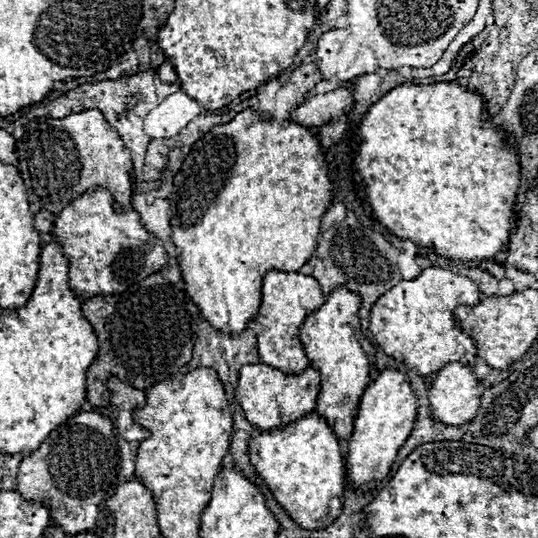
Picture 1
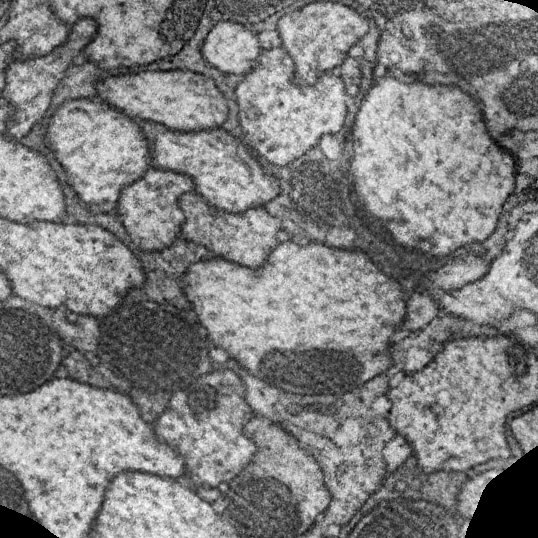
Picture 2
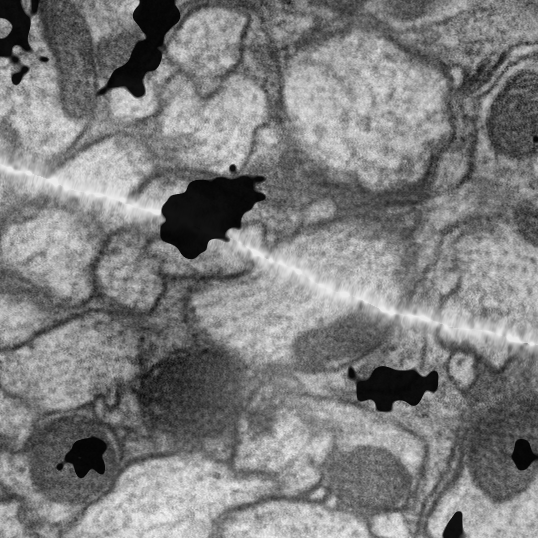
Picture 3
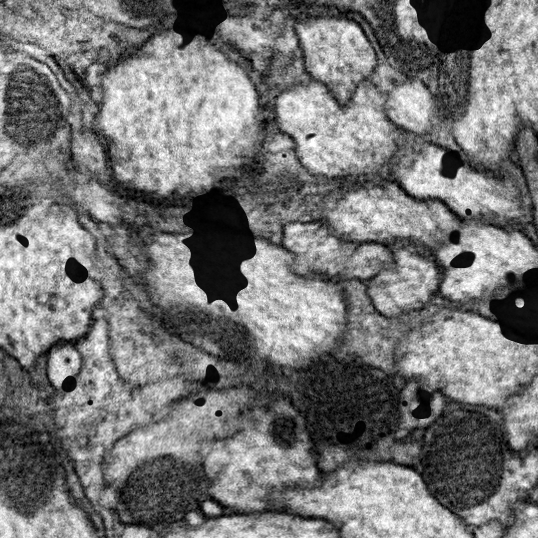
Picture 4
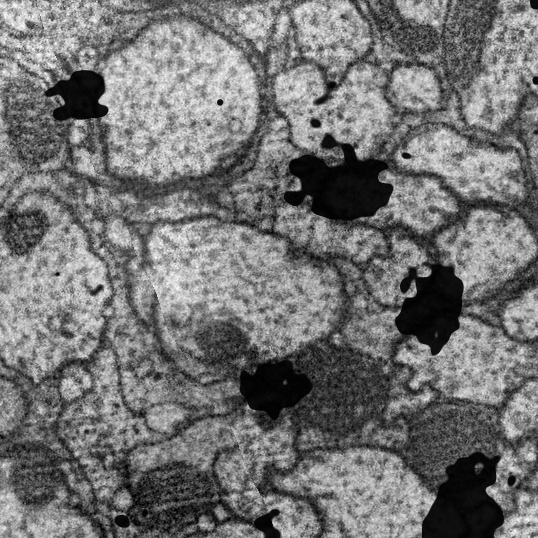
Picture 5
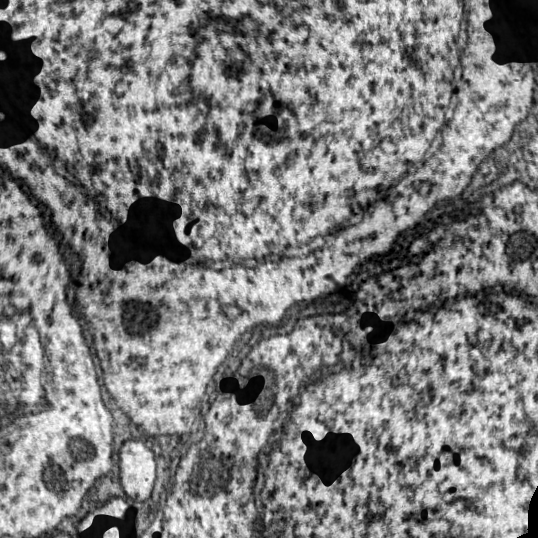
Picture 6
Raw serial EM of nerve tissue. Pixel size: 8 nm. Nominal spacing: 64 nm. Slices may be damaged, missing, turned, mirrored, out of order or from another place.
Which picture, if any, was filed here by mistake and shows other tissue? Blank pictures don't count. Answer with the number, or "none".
6

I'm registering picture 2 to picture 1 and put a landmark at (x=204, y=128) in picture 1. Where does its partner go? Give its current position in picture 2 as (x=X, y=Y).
(x=365, y=391)

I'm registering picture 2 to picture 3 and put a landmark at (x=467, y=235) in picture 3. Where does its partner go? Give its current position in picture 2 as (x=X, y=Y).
(x=454, y=329)

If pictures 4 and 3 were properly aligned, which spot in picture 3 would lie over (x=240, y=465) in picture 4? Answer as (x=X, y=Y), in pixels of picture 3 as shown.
(x=295, y=455)

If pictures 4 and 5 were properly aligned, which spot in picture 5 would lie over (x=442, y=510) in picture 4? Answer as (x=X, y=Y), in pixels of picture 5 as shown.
(x=428, y=493)

